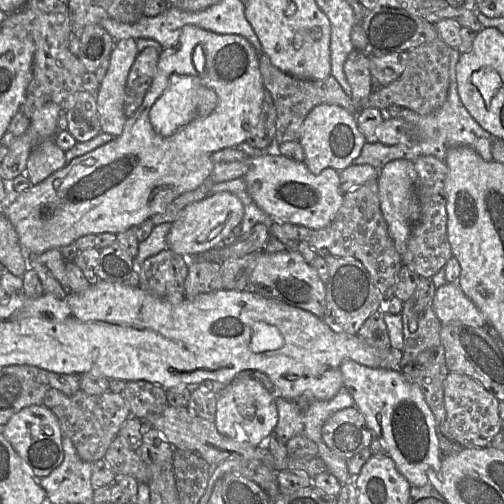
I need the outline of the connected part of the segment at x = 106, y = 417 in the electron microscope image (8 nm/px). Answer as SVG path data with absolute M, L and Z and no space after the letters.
M50 388L46 392L42 404L56 415L63 436L72 441L79 457L90 463L103 460L108 447L118 436L123 423L131 416L123 395L110 391L96 396L79 390L74 395L67 396L55 388Z

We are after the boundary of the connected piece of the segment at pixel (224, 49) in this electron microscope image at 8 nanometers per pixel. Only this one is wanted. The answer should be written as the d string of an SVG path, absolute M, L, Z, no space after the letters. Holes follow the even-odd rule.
M185 25L177 43L171 48L163 48L159 53L156 75L139 108L126 119L122 134L74 158L68 165L38 185L19 194L2 213L14 226L19 242L27 254L40 254L52 248L59 249L88 234L109 232L117 235L124 232L152 218L153 215L163 211L177 196L197 189L208 179L213 170L212 155L225 148L237 147L246 141L258 122L263 98L264 87L259 69L259 56L246 38L236 34L218 34L195 25ZM195 49L201 50L205 59L202 72L196 70L193 62ZM172 74L197 77L201 84L215 92L217 104L208 115L196 116L171 136L163 137L154 131L149 112L168 87L169 77Z

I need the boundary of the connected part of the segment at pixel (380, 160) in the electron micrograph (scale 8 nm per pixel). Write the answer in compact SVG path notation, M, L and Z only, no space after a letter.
M450 66L448 96L439 109L428 115L420 115L413 110L403 108L401 118L413 128L414 139L410 144L388 146L379 142L366 142L359 156L354 159L353 164L368 164L380 170L393 160L415 161L422 156L428 155L444 161L447 151L456 146L470 147L485 161L494 161L491 145L494 140L498 139L495 139L489 132L484 130L462 104L457 92L456 66Z

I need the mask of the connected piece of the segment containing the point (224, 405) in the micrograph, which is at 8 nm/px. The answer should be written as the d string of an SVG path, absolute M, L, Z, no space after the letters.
M235 379L219 392L214 423L223 436L259 446L273 433L278 422L275 397L254 379Z

